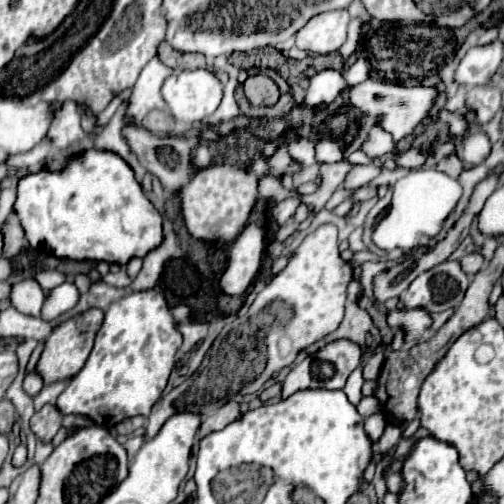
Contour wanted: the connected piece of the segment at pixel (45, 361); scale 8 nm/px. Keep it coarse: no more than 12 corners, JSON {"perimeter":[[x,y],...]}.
{"perimeter":[[104,312],[60,324],[38,360],[44,384],[72,378],[94,346]]}

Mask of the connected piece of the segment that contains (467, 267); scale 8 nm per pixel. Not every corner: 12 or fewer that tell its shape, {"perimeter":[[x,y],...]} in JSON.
{"perimeter":[[478,252],[460,258],[460,266],[468,276],[482,268],[484,258]]}

